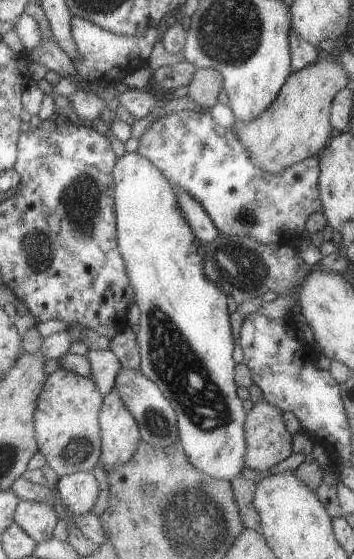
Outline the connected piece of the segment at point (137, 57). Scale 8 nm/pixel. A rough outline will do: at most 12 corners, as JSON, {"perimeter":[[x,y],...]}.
{"perimeter":[[75,16],[78,72],[90,83],[110,68],[146,67],[158,30],[114,34]]}

